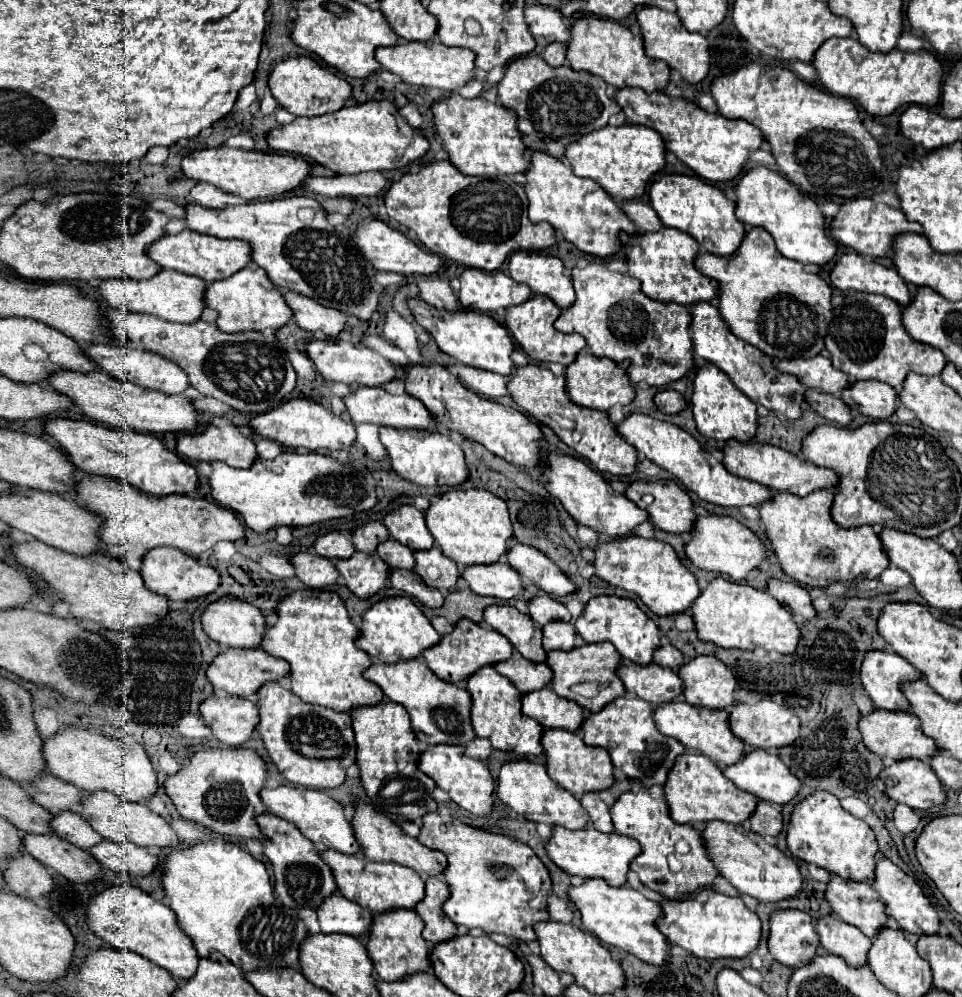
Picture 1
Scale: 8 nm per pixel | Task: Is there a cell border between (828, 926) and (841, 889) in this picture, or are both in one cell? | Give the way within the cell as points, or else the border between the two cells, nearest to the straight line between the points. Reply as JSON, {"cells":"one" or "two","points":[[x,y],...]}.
{"cells":"two","points":[[832,914],[841,918],[844,922],[856,926],[868,938],[872,939]]}

